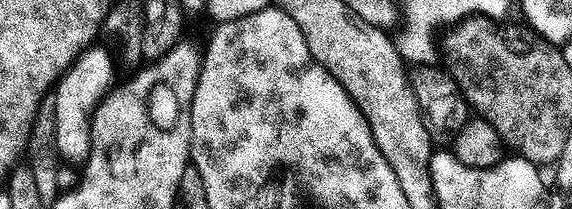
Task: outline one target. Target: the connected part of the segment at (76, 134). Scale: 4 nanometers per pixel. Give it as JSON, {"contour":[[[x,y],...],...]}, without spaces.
{"contour":[[[93,44],[80,52],[54,85],[56,150],[66,163],[81,164],[87,159],[91,149],[91,116],[114,81],[111,59],[114,62],[106,47]]]}

